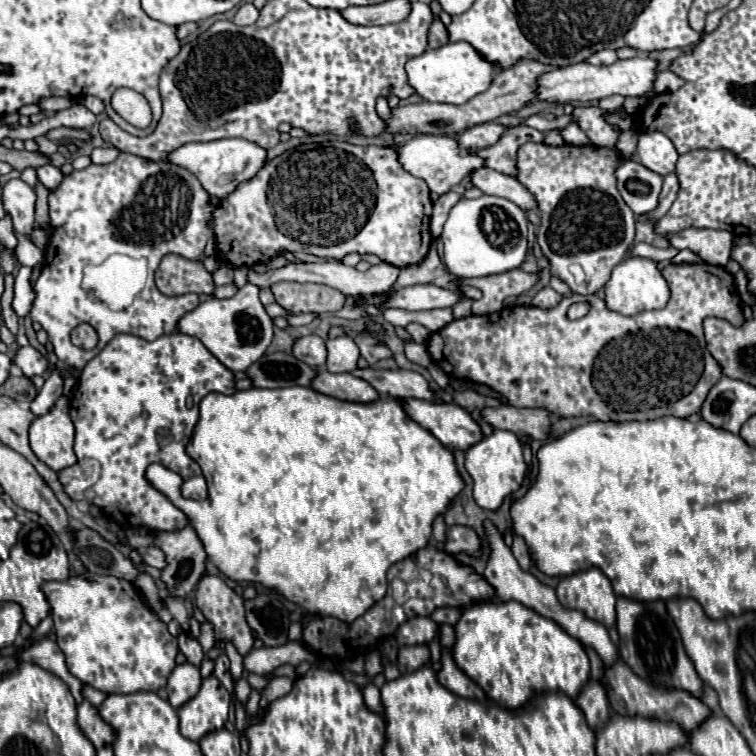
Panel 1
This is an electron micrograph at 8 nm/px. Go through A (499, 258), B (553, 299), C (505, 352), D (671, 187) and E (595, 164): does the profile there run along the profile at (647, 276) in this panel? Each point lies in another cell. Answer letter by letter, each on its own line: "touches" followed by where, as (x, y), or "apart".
A: apart
B: apart
C: touches (643, 311)
D: apart
E: touches (612, 270)

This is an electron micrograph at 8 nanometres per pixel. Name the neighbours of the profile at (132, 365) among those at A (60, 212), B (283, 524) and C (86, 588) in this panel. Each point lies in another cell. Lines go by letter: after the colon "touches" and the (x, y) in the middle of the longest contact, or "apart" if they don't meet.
A: touches (134, 335)
B: touches (192, 459)
C: apart

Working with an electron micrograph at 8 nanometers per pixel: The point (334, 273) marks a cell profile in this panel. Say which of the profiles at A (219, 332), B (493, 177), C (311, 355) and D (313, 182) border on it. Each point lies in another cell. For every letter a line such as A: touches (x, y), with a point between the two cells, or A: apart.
A: touches (255, 284)
B: apart
C: apart
D: touches (391, 264)

